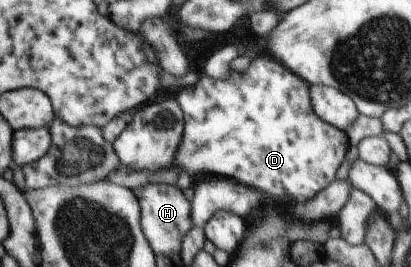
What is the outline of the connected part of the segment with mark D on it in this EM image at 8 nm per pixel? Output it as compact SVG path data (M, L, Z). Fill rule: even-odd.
M261 52L257 56L259 58L251 62L243 76L233 72L225 82L203 76L195 86L183 88L179 92L179 104L185 112L185 134L175 154L173 168L153 172L134 171L132 168L119 166L104 180L133 191L150 184L176 185L179 172L187 172L191 178L211 174L215 177L233 178L273 198L289 198L287 204L305 202L327 188L335 180L350 148L348 134L317 116L311 104L310 85L306 80L291 72L267 52Z

